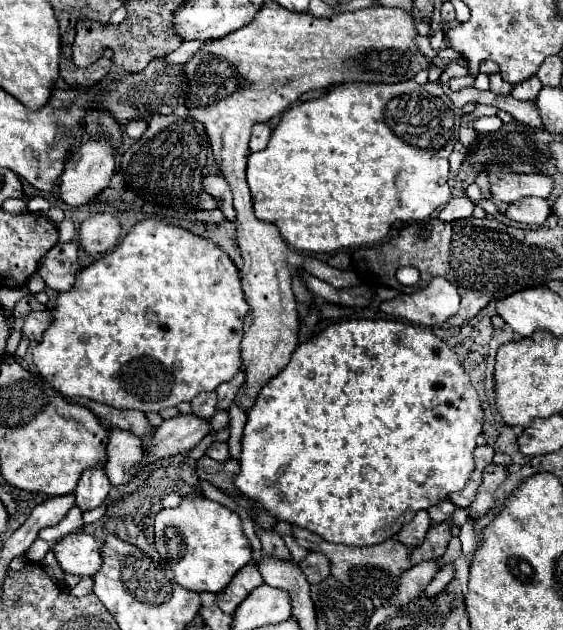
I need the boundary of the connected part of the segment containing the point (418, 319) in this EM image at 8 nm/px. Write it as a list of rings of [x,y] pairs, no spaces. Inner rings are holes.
[[[434,277],[424,289],[402,293],[392,301],[382,303],[380,309],[396,319],[432,327],[448,321],[454,313],[458,313],[460,295],[450,281],[444,277]]]

